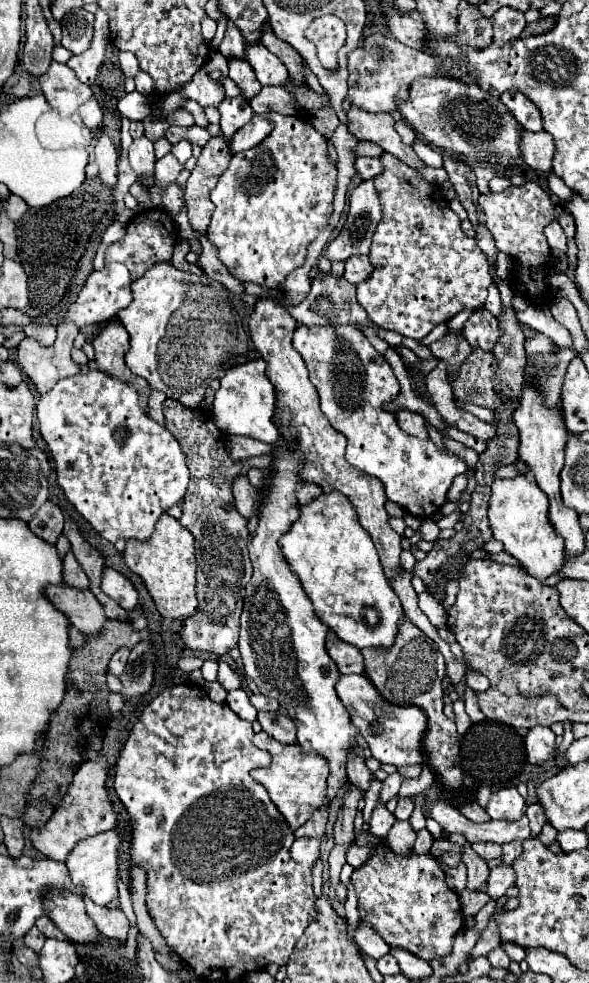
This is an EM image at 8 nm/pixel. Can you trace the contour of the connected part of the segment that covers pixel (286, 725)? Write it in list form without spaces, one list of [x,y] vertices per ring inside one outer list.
[[[258,711],[258,723],[262,725],[262,731],[266,731],[276,741],[286,745],[296,743],[296,725],[290,717],[272,711]]]

